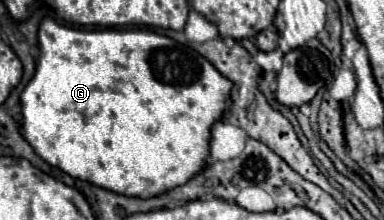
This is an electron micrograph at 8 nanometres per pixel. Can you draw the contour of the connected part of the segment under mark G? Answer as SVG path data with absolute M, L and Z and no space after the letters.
M44 17L38 27L38 61L32 79L24 87L20 95L20 113L22 113L22 137L34 147L34 151L50 165L62 169L74 179L82 179L88 183L94 183L98 187L110 189L114 193L130 195L130 197L154 197L164 191L170 191L178 185L184 185L190 181L196 173L202 171L210 151L210 127L214 121L218 121L226 109L226 99L230 95L232 83L222 77L210 61L206 61L202 55L198 55L192 47L182 45L166 35L156 35L152 31L120 31L120 29L74 29L56 23L52 17Z

